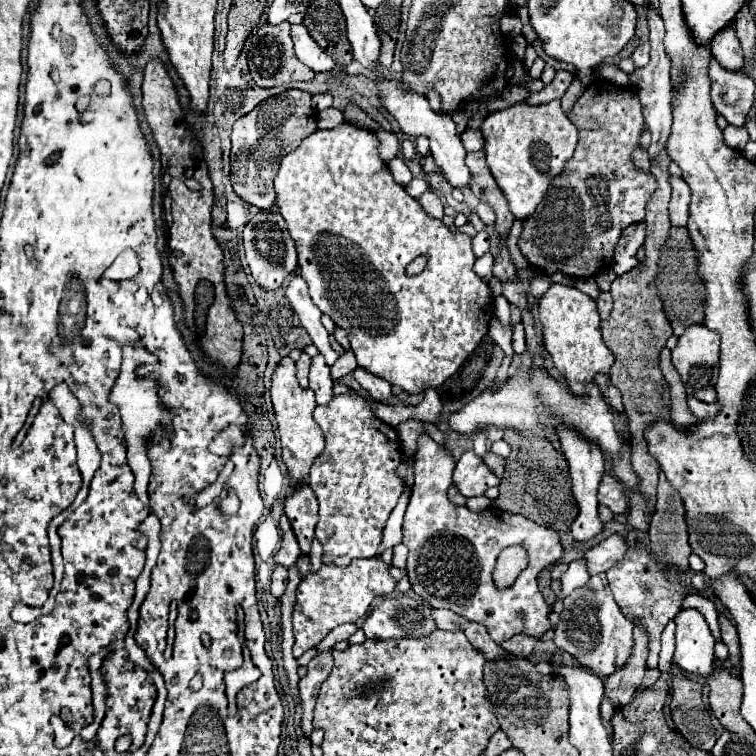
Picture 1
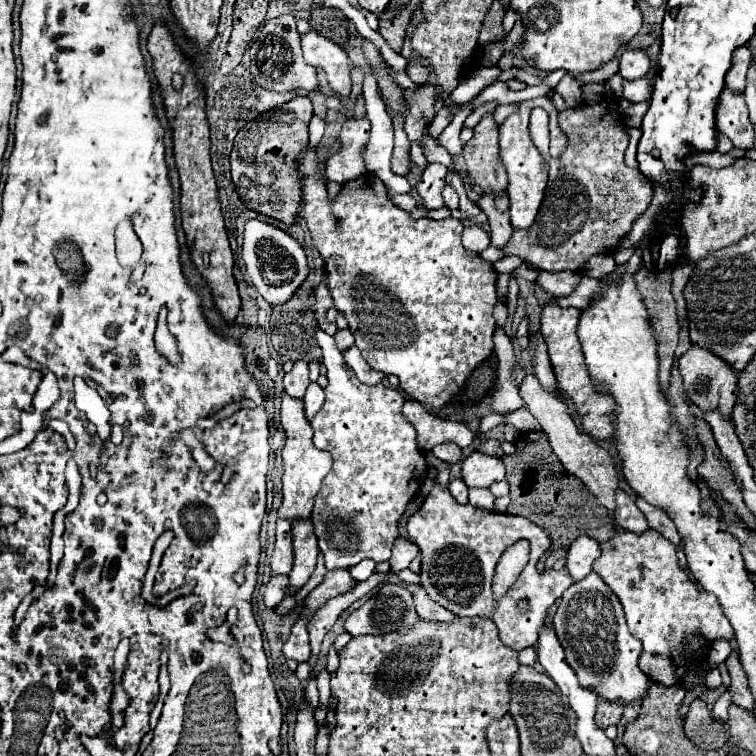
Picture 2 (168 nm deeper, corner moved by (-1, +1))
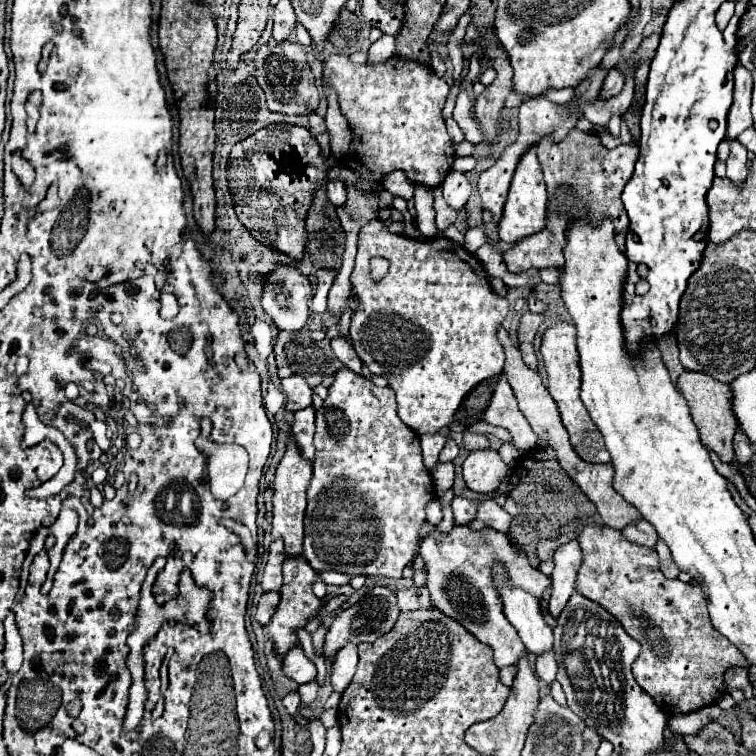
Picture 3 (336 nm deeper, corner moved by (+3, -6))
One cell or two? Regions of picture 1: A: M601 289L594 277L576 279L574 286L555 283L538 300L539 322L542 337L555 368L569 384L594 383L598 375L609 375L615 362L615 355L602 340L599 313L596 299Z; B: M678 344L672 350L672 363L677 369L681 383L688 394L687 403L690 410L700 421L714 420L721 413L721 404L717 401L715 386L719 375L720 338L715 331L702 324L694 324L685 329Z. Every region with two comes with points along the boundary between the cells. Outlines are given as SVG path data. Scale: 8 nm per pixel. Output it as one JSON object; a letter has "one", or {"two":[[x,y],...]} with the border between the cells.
{"A":{"two":[[573,286],[584,293],[595,300]]},"B":{"two":[[688,396],[693,395],[702,401],[715,402]]}}

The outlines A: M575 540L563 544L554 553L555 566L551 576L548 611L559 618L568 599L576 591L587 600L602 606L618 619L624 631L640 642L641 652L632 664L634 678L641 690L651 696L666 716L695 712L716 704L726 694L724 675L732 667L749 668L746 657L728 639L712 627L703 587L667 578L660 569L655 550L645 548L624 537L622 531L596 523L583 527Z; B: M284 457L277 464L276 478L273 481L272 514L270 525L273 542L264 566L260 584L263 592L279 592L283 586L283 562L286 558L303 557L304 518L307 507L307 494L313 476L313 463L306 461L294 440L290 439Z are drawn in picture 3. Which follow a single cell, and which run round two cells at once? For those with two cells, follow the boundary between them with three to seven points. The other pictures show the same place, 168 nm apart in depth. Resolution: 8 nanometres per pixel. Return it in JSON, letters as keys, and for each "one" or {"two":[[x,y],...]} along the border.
{"A":{"two":[[576,539],[581,551],[581,561],[573,584],[575,590]]},"B":{"two":[[273,540],[279,538],[283,542],[284,554],[287,557]]}}

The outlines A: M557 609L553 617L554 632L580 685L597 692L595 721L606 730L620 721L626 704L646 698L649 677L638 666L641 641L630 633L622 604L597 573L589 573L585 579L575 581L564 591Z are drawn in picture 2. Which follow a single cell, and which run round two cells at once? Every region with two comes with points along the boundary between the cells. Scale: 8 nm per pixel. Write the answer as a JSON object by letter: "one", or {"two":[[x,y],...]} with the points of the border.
{"A":{"two":[[599,698],[606,698],[609,701],[620,698],[625,704]]}}

